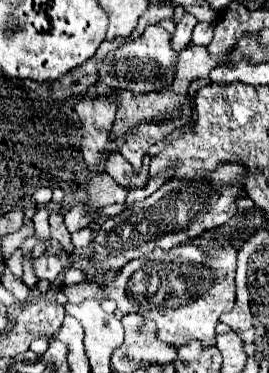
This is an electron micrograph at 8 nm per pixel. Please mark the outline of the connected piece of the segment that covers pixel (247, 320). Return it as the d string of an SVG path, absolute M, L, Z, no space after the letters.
M241 266L237 268L235 308L219 318L223 324L231 326L231 330L247 330L247 328L253 326L253 314L251 314L251 308L249 308L249 292L247 292L247 284L245 284L245 272L247 272L247 268L241 268Z

